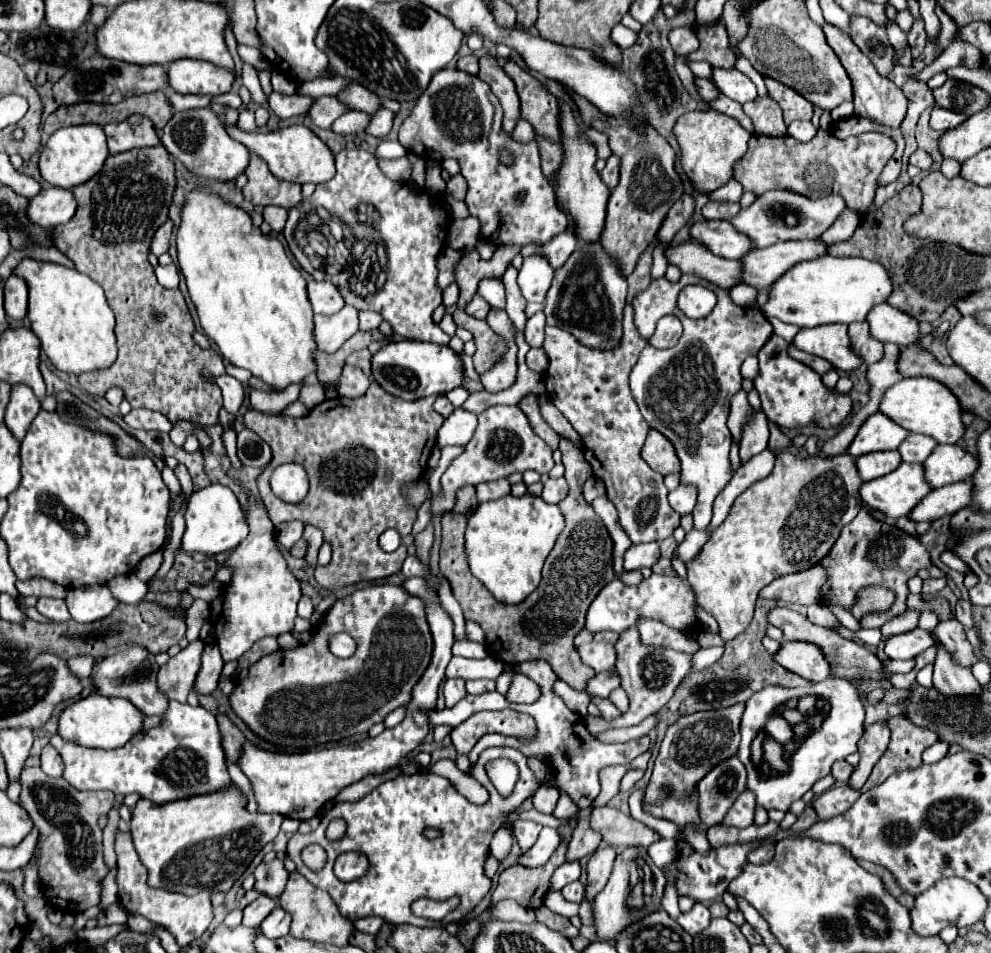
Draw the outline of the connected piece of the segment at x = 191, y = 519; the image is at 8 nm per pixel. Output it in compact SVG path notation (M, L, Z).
M211 484L191 494L187 512L185 512L185 522L187 522L187 528L183 534L183 548L187 552L205 552L211 556L219 552L231 552L249 534L245 512L237 496L231 492L231 488L221 484Z

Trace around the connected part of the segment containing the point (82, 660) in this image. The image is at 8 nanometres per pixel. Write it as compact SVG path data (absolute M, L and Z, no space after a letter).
M79 656L79 658L71 658L71 660L67 660L67 666L69 666L69 670L71 670L71 672L73 672L77 678L85 680L85 678L91 674L93 658L91 658L91 656Z

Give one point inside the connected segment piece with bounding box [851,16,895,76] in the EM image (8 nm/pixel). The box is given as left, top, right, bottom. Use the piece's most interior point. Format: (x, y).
(870, 37)

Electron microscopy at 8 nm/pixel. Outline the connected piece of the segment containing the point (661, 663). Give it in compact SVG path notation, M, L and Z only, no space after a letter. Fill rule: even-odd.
M627 630L625 634L621 634L621 640L619 640L619 644L615 644L615 650L617 650L615 668L621 670L621 686L629 694L631 708L619 718L609 720L609 722L603 722L601 716L588 714L584 717L584 723L591 734L605 732L611 726L635 726L641 720L645 720L647 716L657 714L663 708L663 704L675 694L677 686L681 684L681 680L691 670L691 656L675 652L675 650L669 650L669 648L647 648L647 646L641 644L641 638L639 638L637 630ZM629 678L637 678L637 680L641 678L643 682L641 684L627 684Z

